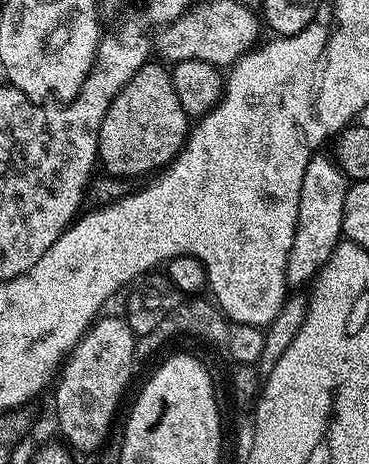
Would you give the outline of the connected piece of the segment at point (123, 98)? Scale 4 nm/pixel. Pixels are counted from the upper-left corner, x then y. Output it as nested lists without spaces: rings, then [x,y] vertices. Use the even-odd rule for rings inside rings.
[[[148,61],[117,93],[99,130],[98,162],[106,174],[120,180],[150,176],[167,166],[183,147],[189,130],[189,116],[181,109],[177,93],[173,93],[170,70]]]

